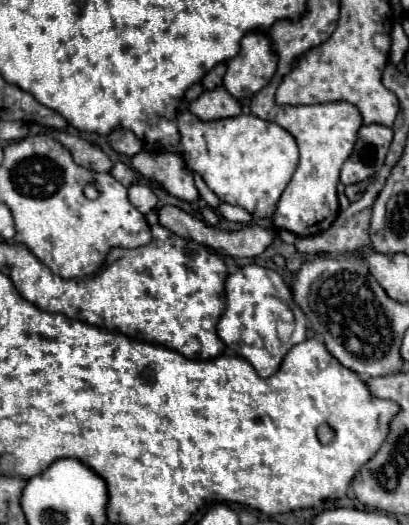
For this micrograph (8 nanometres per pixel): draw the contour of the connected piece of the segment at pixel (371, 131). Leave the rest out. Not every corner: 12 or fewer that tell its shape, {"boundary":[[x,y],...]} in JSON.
{"boundary":[[360,126],[340,170],[348,186],[368,180],[384,164],[392,128]]}

